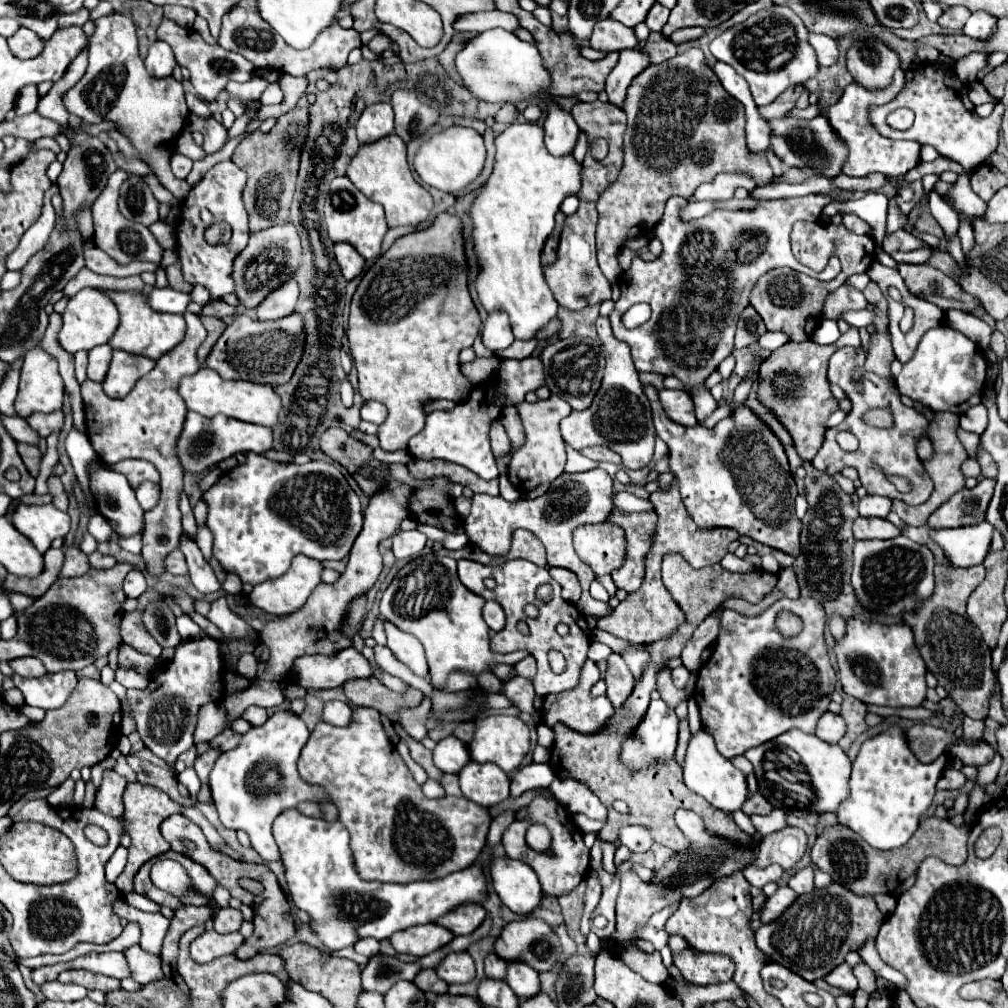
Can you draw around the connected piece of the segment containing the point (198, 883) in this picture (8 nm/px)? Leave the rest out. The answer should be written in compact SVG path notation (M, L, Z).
M166 851L166 853L162 853L158 859L174 859L174 861L178 861L182 867L186 867L186 873L188 873L194 889L196 889L198 893L206 895L206 897L212 897L214 887L216 887L218 883L210 877L210 873L208 873L206 869L202 869L202 865L198 865L198 863L190 861L186 855L180 855L180 853L174 853L174 851Z

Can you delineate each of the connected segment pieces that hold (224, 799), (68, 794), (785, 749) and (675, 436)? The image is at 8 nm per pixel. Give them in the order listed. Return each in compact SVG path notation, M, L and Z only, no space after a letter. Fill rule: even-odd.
M278 709L268 717L268 721L264 725L254 727L248 733L244 733L244 737L236 749L222 753L210 773L212 799L218 809L222 825L228 829L234 829L234 831L238 831L238 829L246 831L252 841L252 847L258 851L258 855L264 861L282 861L280 849L272 837L272 823L282 811L292 809L292 807L300 805L302 801L330 803L326 789L304 781L296 769L296 761L300 757L300 751L302 751L308 735L310 735L310 731L306 729L306 723L302 721L300 715L292 713L290 709ZM258 761L278 761L278 769L282 769L282 785L278 785L278 789L270 789L270 793L266 797L262 797L262 803L256 803L256 797L246 789L246 773L250 773L250 769Z
M66 779L60 787L56 787L48 795L48 803L52 807L70 807L70 805L74 805L74 781Z
M792 729L772 741L748 749L744 755L754 765L760 793L772 803L774 809L782 809L796 817L836 813L842 801L850 797L848 755L838 745L824 743L816 735L806 735Z
M644 385L644 393L652 405L656 433L668 445L670 469L674 477L678 479L682 501L688 513L692 515L692 519L700 527L736 529L740 535L748 535L758 543L784 551L792 557L798 557L800 555L800 529L802 529L802 521L796 517L796 511L794 511L794 497L798 495L798 491L796 491L794 477L788 469L786 453L780 441L772 435L772 431L762 421L758 421L756 415L748 407L736 407L732 415L716 423L714 429L702 427L702 425L684 427L680 423L674 423L664 413L658 399L658 389L654 385Z

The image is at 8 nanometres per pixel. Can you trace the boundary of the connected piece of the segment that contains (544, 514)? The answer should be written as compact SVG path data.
M592 469L592 471L584 471L584 473L562 473L560 477L556 477L550 483L550 489L542 497L520 499L516 503L508 503L500 495L492 497L492 495L480 493L480 495L472 497L472 511L464 519L464 533L484 553L498 557L498 555L508 553L508 545L510 545L512 533L516 529L522 527L522 529L534 531L546 547L548 565L566 567L578 575L584 595L580 597L580 601L576 605L578 605L578 609L582 609L582 615L584 617L604 617L604 615L610 615L614 609L608 603L600 603L590 597L588 587L596 579L596 575L576 555L576 551L572 547L572 529L582 523L606 521L608 511L612 509L610 495L612 495L612 477L604 469Z

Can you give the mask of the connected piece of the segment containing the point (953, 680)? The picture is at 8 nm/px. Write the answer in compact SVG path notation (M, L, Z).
M936 565L934 595L926 599L926 605L922 605L918 613L906 613L906 617L902 617L906 625L910 625L910 629L914 631L916 647L928 671L936 675L938 685L942 685L950 693L958 709L972 719L986 719L990 699L1000 697L1000 693L996 693L994 689L996 677L992 673L990 647L984 643L978 629L966 617L966 601L970 593L984 581L984 573L984 565L968 569Z

